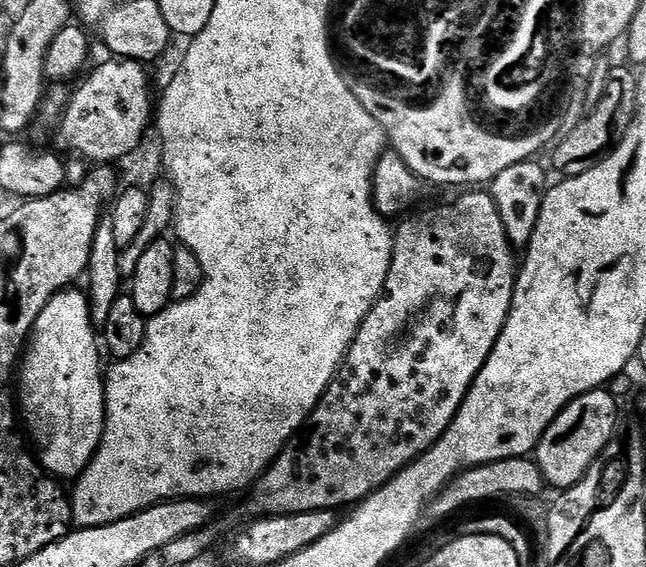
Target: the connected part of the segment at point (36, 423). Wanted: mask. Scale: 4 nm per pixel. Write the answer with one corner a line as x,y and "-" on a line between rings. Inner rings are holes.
65,290
59,292
55,298
48,303
46,310
42,310
42,314
38,314
38,322
32,328
30,343
27,345
26,351
22,356
22,363
18,368
18,412
22,417
23,427
28,427
27,435
32,435
31,443
37,444
34,448
35,455
38,457
38,463
45,473
50,476
55,476
61,481
71,481
73,478
78,478
86,470
86,466
94,458
94,454
100,449
100,439
104,433
104,381
105,377
102,375
102,368
100,372
100,352
102,356
102,348
98,343
98,332
92,323
92,311
88,305
88,297
83,291

